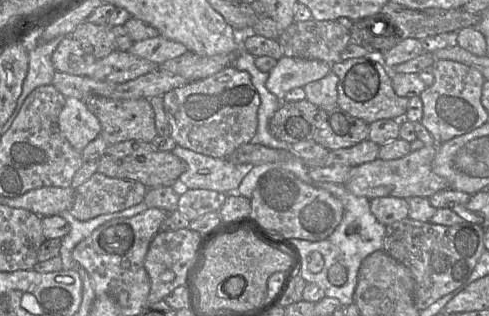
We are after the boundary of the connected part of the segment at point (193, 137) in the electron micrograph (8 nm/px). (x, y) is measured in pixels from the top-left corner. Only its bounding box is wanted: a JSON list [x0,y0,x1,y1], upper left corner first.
[162,65,260,158]

